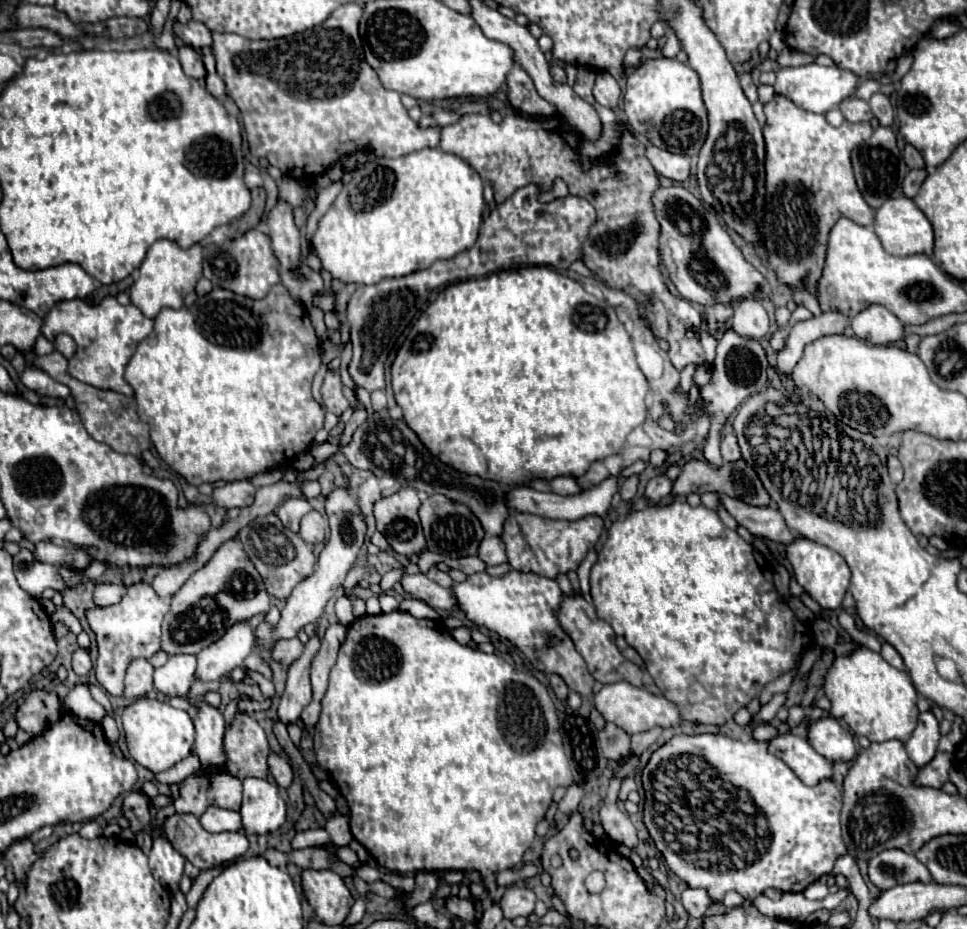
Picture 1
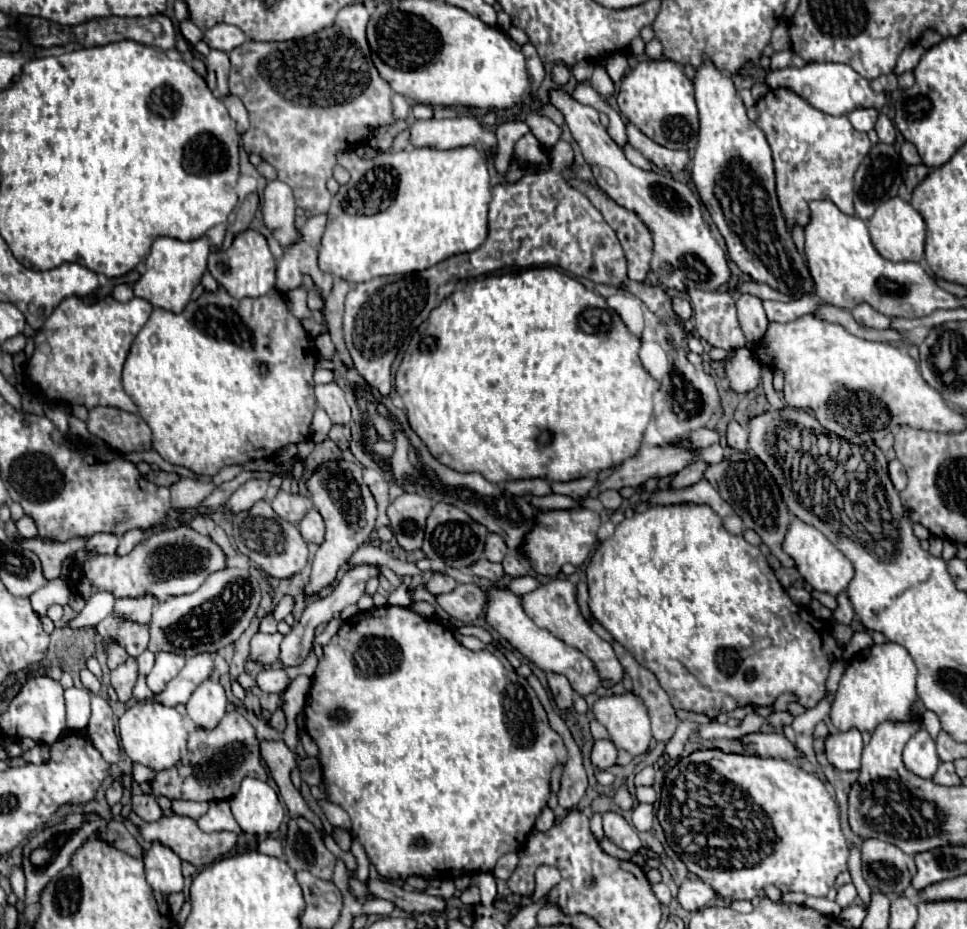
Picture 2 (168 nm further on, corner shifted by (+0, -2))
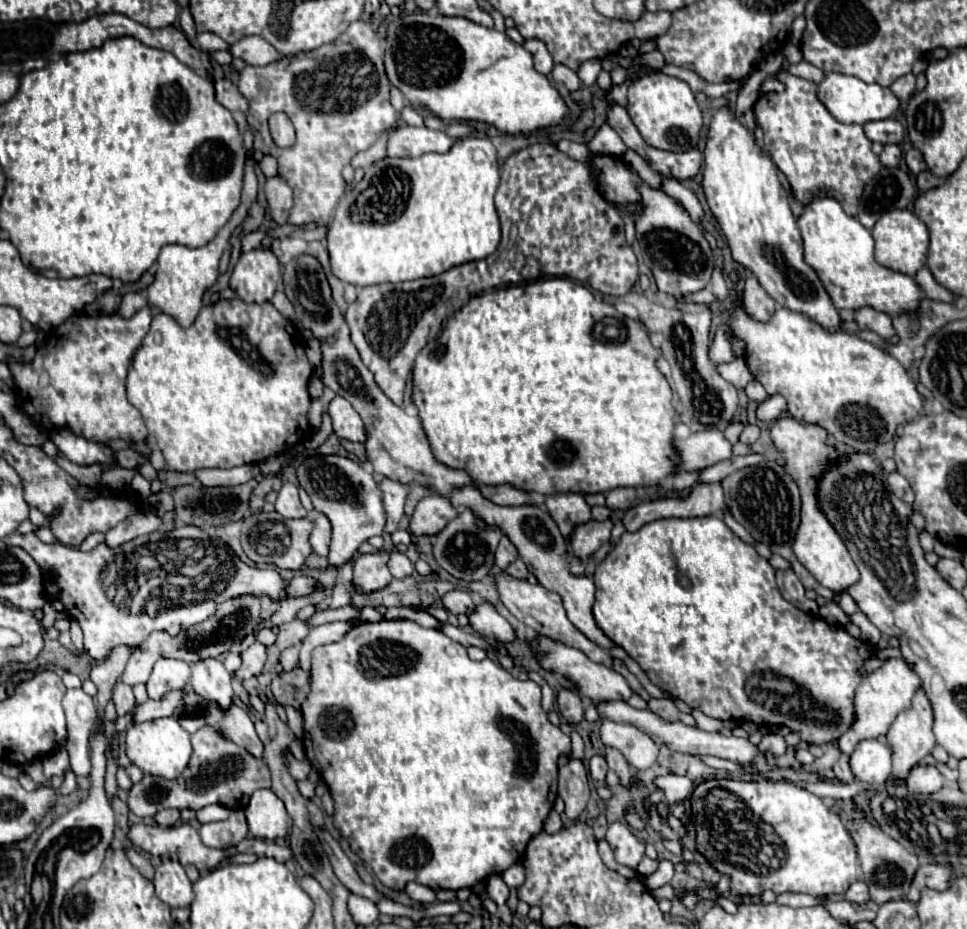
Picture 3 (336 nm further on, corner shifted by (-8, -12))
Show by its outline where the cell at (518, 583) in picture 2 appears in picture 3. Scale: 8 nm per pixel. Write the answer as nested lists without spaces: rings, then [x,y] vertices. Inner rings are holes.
[[[489,602],[477,604],[477,608],[469,614],[469,622],[483,638],[489,638],[491,642],[511,644],[515,640],[515,630],[511,624]]]

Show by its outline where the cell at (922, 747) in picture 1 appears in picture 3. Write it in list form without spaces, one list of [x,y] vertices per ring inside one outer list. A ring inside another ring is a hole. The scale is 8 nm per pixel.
[[[917,766],[907,778],[907,788],[913,794],[933,794],[941,790],[943,776],[935,766]]]

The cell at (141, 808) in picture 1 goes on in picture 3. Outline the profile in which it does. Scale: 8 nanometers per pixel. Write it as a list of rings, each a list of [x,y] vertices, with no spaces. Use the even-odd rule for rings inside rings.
[[[169,808],[169,810],[161,810],[161,812],[157,812],[155,820],[157,820],[157,824],[159,824],[159,826],[175,826],[175,824],[181,820],[181,816],[179,816],[179,814],[181,814],[179,810]]]

